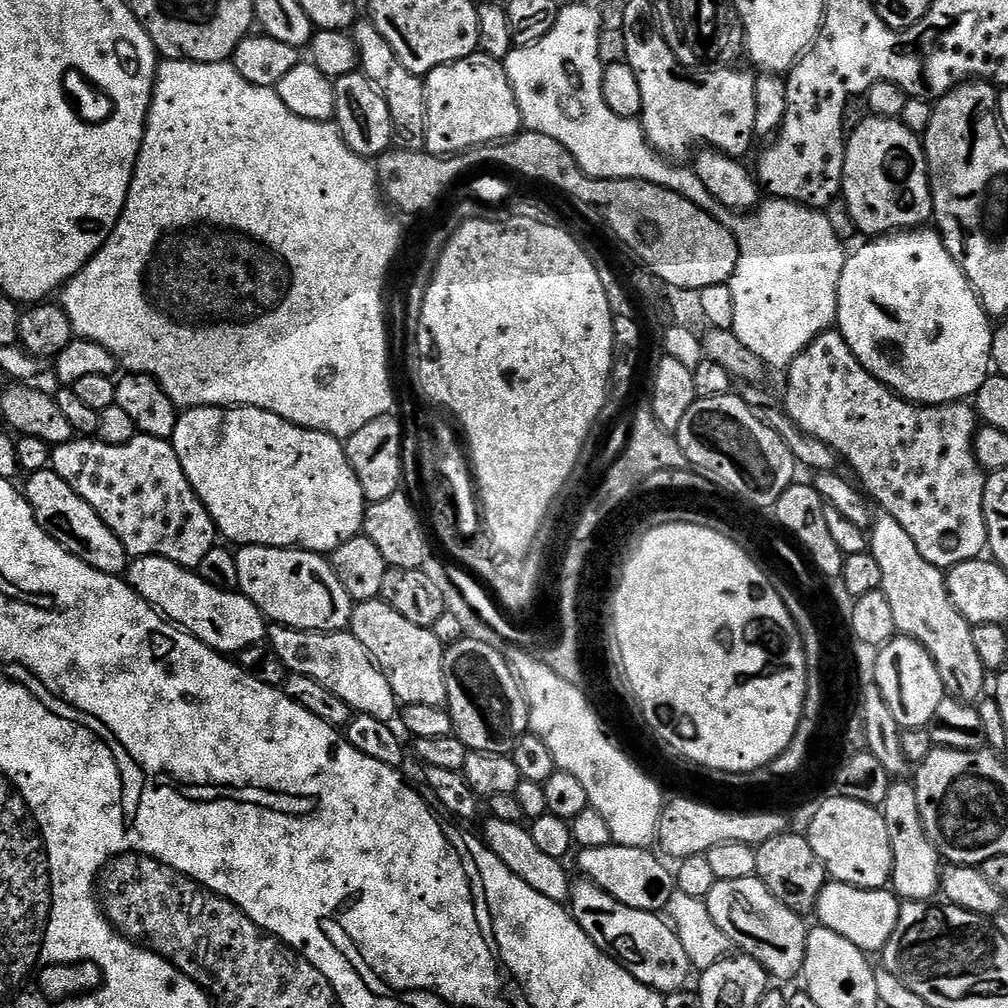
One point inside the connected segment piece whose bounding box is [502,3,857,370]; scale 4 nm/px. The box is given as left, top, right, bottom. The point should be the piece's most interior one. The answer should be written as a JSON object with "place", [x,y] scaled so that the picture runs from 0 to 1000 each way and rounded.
{"place":[784,258]}

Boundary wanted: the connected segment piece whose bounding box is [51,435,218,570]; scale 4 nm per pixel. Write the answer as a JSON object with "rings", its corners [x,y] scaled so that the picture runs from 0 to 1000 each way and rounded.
{"rings":[[[140,432],[127,440],[109,442],[93,435],[72,435],[53,443],[51,463],[117,530],[128,553],[160,552],[177,562],[194,565],[204,549],[215,543],[214,519],[188,482],[170,437]]]}

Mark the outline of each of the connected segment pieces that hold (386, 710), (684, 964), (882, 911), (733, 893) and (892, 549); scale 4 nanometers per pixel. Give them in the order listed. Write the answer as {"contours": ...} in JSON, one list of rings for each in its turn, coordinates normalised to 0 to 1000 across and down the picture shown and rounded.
{"contours":[[[[270,619],[264,627],[265,638],[269,639],[271,645],[276,648],[276,653],[286,662],[289,669],[304,669],[304,673],[312,673],[323,685],[335,688],[343,700],[349,702],[350,707],[376,714],[392,715],[395,710],[395,695],[391,685],[387,685],[387,677],[383,677],[383,669],[379,669],[377,662],[369,655],[369,650],[351,633],[348,625],[339,627],[305,627],[295,623],[286,623],[283,619]]],[[[572,872],[568,876],[565,886],[565,904],[570,920],[574,921],[578,928],[582,929],[586,936],[590,937],[600,949],[614,952],[617,959],[622,962],[633,974],[637,974],[640,981],[662,986],[674,984],[680,979],[683,967],[688,964],[685,950],[673,931],[673,927],[663,916],[662,912],[656,911],[650,905],[641,903],[629,903],[601,887],[588,873]]],[[[822,875],[818,877],[810,896],[809,912],[816,920],[835,927],[839,935],[847,935],[858,946],[872,945],[883,935],[887,919],[891,919],[894,894],[888,885],[876,881],[848,881],[842,877]]],[[[749,869],[711,873],[700,892],[704,911],[712,915],[716,927],[720,927],[737,947],[752,953],[762,963],[763,969],[786,972],[797,965],[803,918],[798,918],[799,910],[795,906],[772,895],[755,873]]],[[[873,506],[865,513],[865,541],[863,547],[871,563],[875,564],[875,581],[873,586],[879,589],[883,596],[883,602],[887,609],[887,621],[894,631],[902,631],[904,635],[910,635],[918,645],[927,653],[927,661],[931,661],[931,669],[935,669],[937,686],[948,694],[968,696],[977,689],[976,671],[978,664],[974,653],[970,653],[970,641],[966,641],[965,620],[961,619],[956,610],[946,601],[946,597],[940,592],[940,576],[938,568],[931,562],[919,558],[915,550],[911,550],[911,542],[907,542],[907,534],[895,526],[895,518],[890,518],[883,509]]]]}

